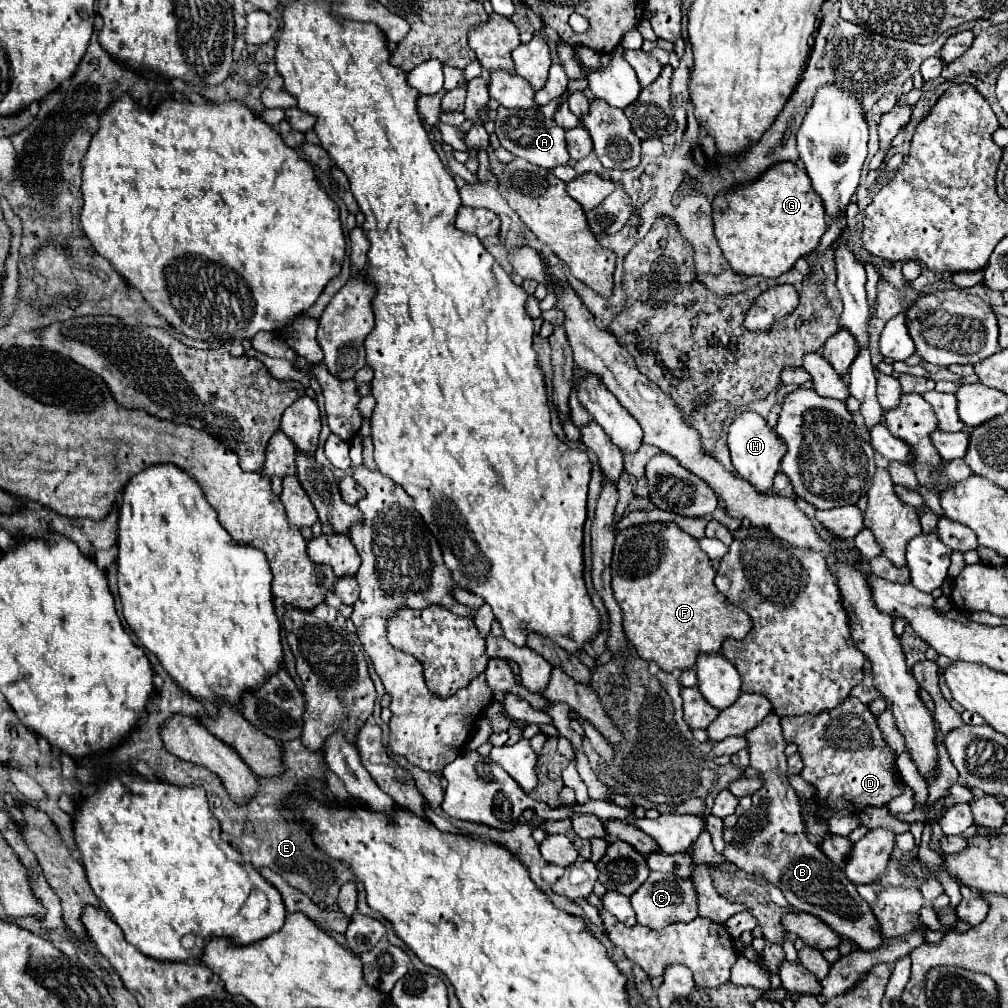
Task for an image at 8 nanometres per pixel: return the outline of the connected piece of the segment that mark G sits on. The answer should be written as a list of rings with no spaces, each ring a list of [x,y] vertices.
[[[775,163],[765,175],[721,191],[713,199],[713,223],[719,247],[731,269],[741,275],[779,277],[799,257],[809,255],[827,229],[821,197],[813,193],[801,165]]]

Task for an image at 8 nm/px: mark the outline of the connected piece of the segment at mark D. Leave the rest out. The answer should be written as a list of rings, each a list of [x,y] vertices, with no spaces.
[[[849,697],[837,709],[823,711],[819,715],[781,717],[781,729],[783,739],[799,747],[799,755],[805,765],[801,777],[816,790],[812,799],[801,802],[807,833],[813,843],[819,845],[829,833],[825,823],[815,817],[817,809],[821,809],[819,807],[851,809],[858,813],[858,809],[862,811],[866,807],[883,807],[901,794],[895,751],[881,737],[877,719],[871,715],[867,705],[857,699]]]

